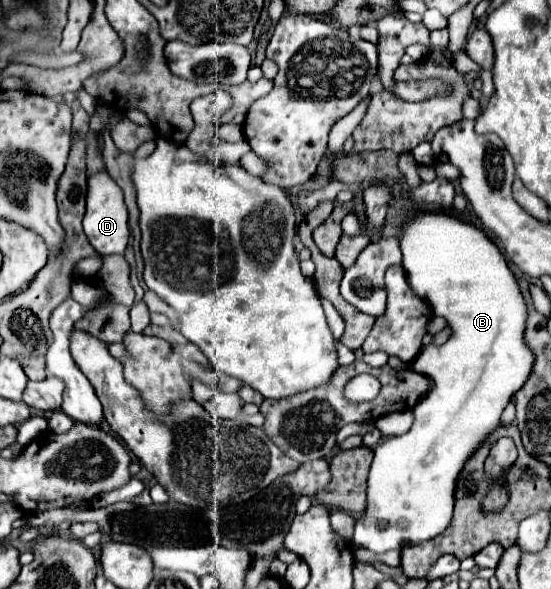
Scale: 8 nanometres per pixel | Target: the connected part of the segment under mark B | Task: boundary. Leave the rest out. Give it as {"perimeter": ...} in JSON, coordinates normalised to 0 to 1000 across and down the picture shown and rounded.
{"perimeter":[[[762,362],[755,365],[748,375],[740,375],[726,396],[726,419],[730,419],[730,433],[733,433],[733,447],[730,453],[737,457],[737,467],[740,467],[740,477],[748,484],[748,491],[770,504],[788,535],[802,535],[813,552],[820,555],[820,572],[809,579],[804,586],[791,587],[788,584],[777,584],[766,589],[766,596],[759,599],[759,606],[751,610],[748,616],[748,626],[780,640],[784,643],[784,660],[777,664],[773,674],[766,674],[766,681],[759,681],[759,688],[751,691],[751,722],[740,735],[726,739],[726,742],[701,742],[690,756],[682,756],[679,762],[679,783],[675,783],[675,793],[672,793],[672,806],[668,806],[668,864],[661,868],[661,874],[650,878],[646,885],[646,895],[642,895],[642,908],[639,908],[639,922],[646,932],[672,932],[675,939],[701,939],[708,932],[730,932],[737,922],[740,925],[755,925],[755,922],[770,922],[791,908],[799,908],[817,881],[820,881],[820,861],[824,861],[824,820],[828,820],[828,810],[831,803],[838,800],[842,786],[849,783],[849,776],[857,772],[857,766],[882,745],[882,739],[907,718],[907,705],[918,691],[918,684],[929,677],[929,671],[951,654],[951,647],[958,643],[962,630],[966,630],[966,620],[969,620],[969,603],[966,596],[955,589],[951,576],[947,576],[947,565],[951,565],[951,548],[955,548],[955,514],[947,508],[947,497],[936,484],[936,474],[929,467],[929,460],[922,457],[911,430],[904,426],[904,419],[875,396],[868,392],[864,385],[849,382],[849,379],[838,379],[835,372],[828,368],[817,368],[817,365],[791,365],[791,362]]]}

